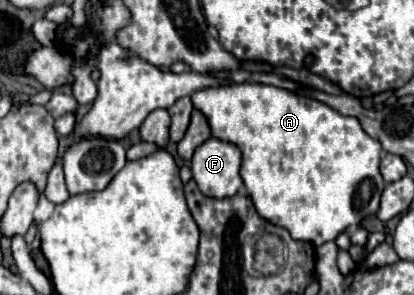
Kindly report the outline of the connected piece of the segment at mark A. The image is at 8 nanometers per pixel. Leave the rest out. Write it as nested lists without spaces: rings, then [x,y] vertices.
[[[250,82],[206,88],[192,94],[192,104],[208,118],[212,136],[234,142],[242,150],[240,176],[258,214],[286,228],[294,240],[322,246],[328,240],[336,240],[350,224],[360,224],[378,212],[384,190],[384,180],[378,170],[382,146],[362,130],[358,120],[342,116],[318,100],[296,96],[276,86]]]

